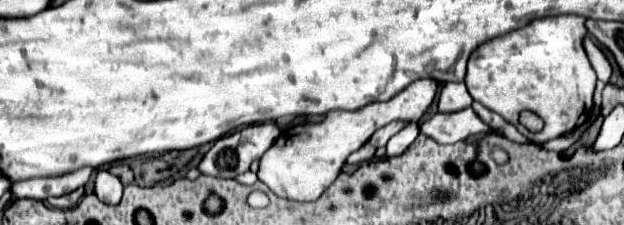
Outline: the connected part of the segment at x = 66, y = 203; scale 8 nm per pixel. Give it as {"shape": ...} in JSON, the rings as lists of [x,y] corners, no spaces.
{"shape":[[[76,190],[72,194],[66,194],[66,196],[58,196],[58,198],[48,198],[48,204],[54,206],[54,208],[72,208],[80,198],[84,196],[84,190]]]}

